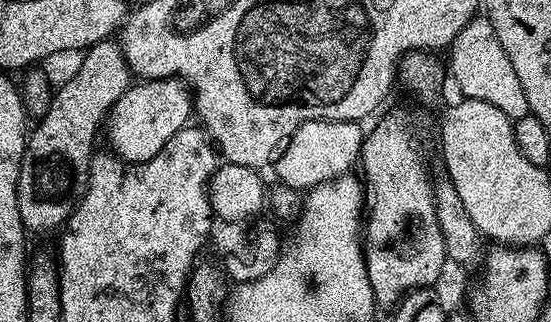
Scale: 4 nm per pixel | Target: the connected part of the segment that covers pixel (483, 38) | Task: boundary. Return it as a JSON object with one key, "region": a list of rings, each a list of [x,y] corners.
{"region":[[[476,16],[469,20],[469,24],[465,24],[465,28],[461,28],[461,32],[457,32],[457,36],[451,41],[449,47],[449,55],[451,54],[451,70],[449,66],[449,74],[455,77],[455,86],[460,90],[463,98],[472,98],[473,100],[485,100],[485,104],[493,104],[493,108],[501,108],[501,112],[505,112],[505,116],[516,120],[527,115],[527,101],[525,100],[525,88],[521,88],[521,80],[517,80],[517,72],[513,72],[513,64],[509,64],[509,56],[505,56],[505,48],[501,48],[501,44],[497,40],[497,32],[493,32],[493,24],[490,18],[486,16]]]}

